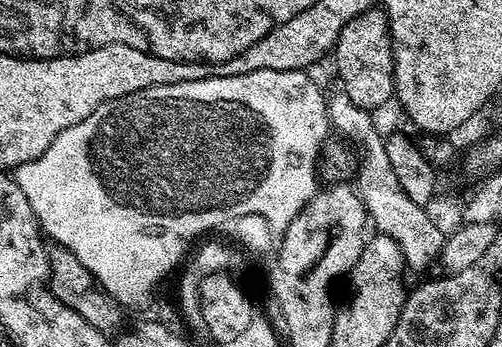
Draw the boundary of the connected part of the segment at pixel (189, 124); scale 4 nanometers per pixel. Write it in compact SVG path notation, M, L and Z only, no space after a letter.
M256 70L245 72L239 76L209 76L207 80L185 80L179 84L157 84L132 94L124 94L120 98L112 98L104 102L84 122L72 126L60 133L50 143L48 150L39 160L21 164L16 170L16 183L28 198L34 211L34 219L38 221L41 231L54 239L55 245L67 248L91 274L98 279L106 295L119 305L127 304L130 308L138 308L154 292L154 287L173 270L179 267L178 259L191 251L190 243L201 232L209 228L218 228L222 223L233 222L240 216L256 216L264 221L275 234L288 230L289 223L302 210L315 192L320 188L316 177L316 165L320 159L320 149L327 139L326 132L330 128L328 100L314 80L305 71L281 72L280 70Z

